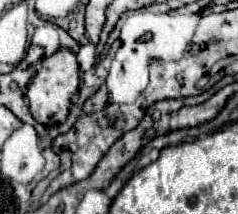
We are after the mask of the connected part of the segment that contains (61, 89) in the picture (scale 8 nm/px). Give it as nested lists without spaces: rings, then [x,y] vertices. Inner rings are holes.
[[[60,48],[56,54],[42,58],[40,70],[30,82],[28,94],[26,94],[30,100],[30,112],[34,120],[44,126],[54,126],[54,124],[64,122],[72,104],[72,96],[78,92],[78,84],[80,84],[78,62],[76,62],[76,56],[68,48]]]

